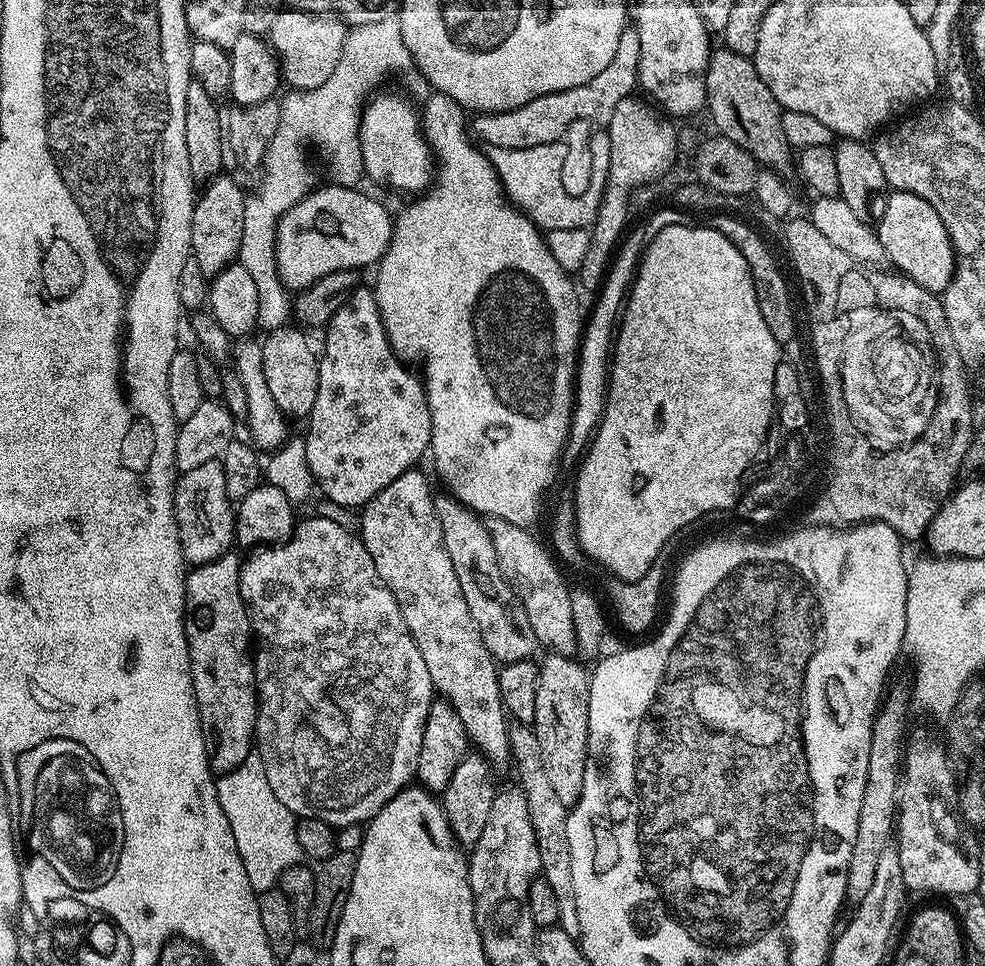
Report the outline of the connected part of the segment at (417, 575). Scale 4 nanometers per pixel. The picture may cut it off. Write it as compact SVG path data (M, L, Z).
M420 470L403 472L398 478L394 478L394 482L390 482L390 486L386 486L376 497L363 505L363 512L358 535L364 541L370 558L374 558L374 566L382 582L394 594L398 610L402 610L402 618L422 654L422 662L426 662L426 670L430 670L433 689L443 699L449 700L454 710L458 710L458 718L462 718L466 734L475 751L485 756L493 769L509 767L510 724L509 721L504 721L506 711L498 686L498 664L492 659L490 650L486 650L478 626L474 626L474 618L470 618L470 610L466 610L466 598L462 594L462 586L458 586L458 574L454 574L450 554L446 554L444 531L434 510L434 491L432 492L431 486L428 485L427 478Z

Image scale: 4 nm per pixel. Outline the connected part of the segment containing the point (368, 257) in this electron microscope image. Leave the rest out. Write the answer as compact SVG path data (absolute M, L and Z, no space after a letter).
M328 182L325 188L313 187L294 206L290 206L276 223L276 261L278 274L285 288L299 290L309 288L318 278L334 274L338 270L361 270L369 264L375 265L384 256L392 241L393 213L388 213L372 196L367 196L356 186L345 186Z

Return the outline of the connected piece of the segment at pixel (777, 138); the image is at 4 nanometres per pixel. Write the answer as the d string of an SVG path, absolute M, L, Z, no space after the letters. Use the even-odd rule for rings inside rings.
M717 47L709 58L706 76L706 112L716 123L715 131L730 142L742 146L742 150L756 159L757 165L768 170L784 170L793 159L793 149L788 147L782 130L780 103L770 94L770 86L762 82L756 65L749 57L736 54L734 50Z

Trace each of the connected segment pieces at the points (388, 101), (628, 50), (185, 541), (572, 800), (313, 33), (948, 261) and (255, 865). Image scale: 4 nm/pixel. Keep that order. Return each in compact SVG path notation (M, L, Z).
M380 90L365 103L360 113L360 149L364 176L396 192L420 194L434 179L434 157L424 136L422 116L407 95Z
M632 26L625 27L622 38L618 38L618 50L614 50L614 58L610 58L610 66L602 70L590 82L577 88L562 90L554 94L546 94L542 98L534 98L534 102L526 102L526 106L518 106L505 112L486 112L471 121L470 132L481 145L488 148L529 148L542 146L555 140L564 140L564 128L576 124L579 120L601 120L607 122L614 114L618 102L633 95L637 91L637 64L639 62L639 40Z
M211 460L195 470L179 473L174 510L182 554L189 565L214 562L233 547L236 540L236 514L234 502L226 494L226 476L219 460Z
M553 652L545 656L548 657L541 659L538 666L539 680L530 724L538 738L538 747L542 749L542 766L546 775L562 806L571 810L582 794L582 778L586 774L591 681L577 659Z
M281 10L274 18L274 26L266 33L266 39L280 62L283 83L289 89L305 92L314 90L334 74L338 58L342 58L342 46L346 35L343 20L334 16L316 16L313 12Z
M893 191L891 195L884 204L880 224L875 225L885 257L893 260L897 264L895 267L918 286L942 294L956 273L956 252L952 249L952 239L942 218L938 218L938 210L934 210L930 202L918 198L918 194Z
M253 750L237 768L223 773L216 780L216 793L222 814L226 814L226 822L230 822L230 830L234 834L242 866L246 866L250 886L257 894L277 887L284 872L302 860L296 837L298 820L290 810L286 810L286 806L282 806L282 802L278 802L274 790L270 790L266 766L262 766L260 753Z

